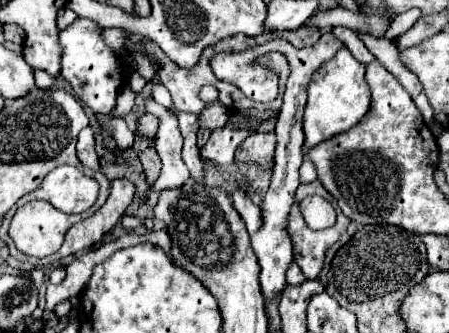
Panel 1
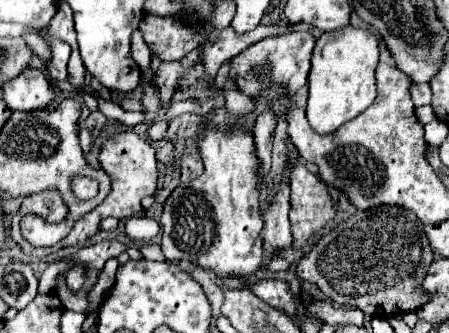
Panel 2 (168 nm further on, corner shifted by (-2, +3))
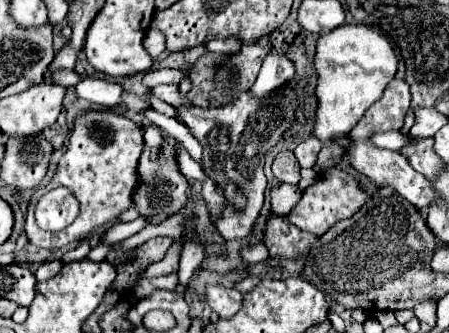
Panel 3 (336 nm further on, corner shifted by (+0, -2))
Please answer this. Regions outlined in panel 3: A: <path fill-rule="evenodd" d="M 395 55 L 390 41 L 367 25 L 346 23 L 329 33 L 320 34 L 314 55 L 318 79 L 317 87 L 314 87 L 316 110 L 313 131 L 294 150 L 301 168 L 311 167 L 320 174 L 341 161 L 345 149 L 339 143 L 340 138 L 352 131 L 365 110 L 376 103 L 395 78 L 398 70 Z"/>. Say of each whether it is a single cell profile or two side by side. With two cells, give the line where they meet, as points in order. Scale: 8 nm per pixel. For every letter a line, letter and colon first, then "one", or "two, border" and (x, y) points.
A: two, border (312, 133), (321, 144), (321, 147), (311, 167)

